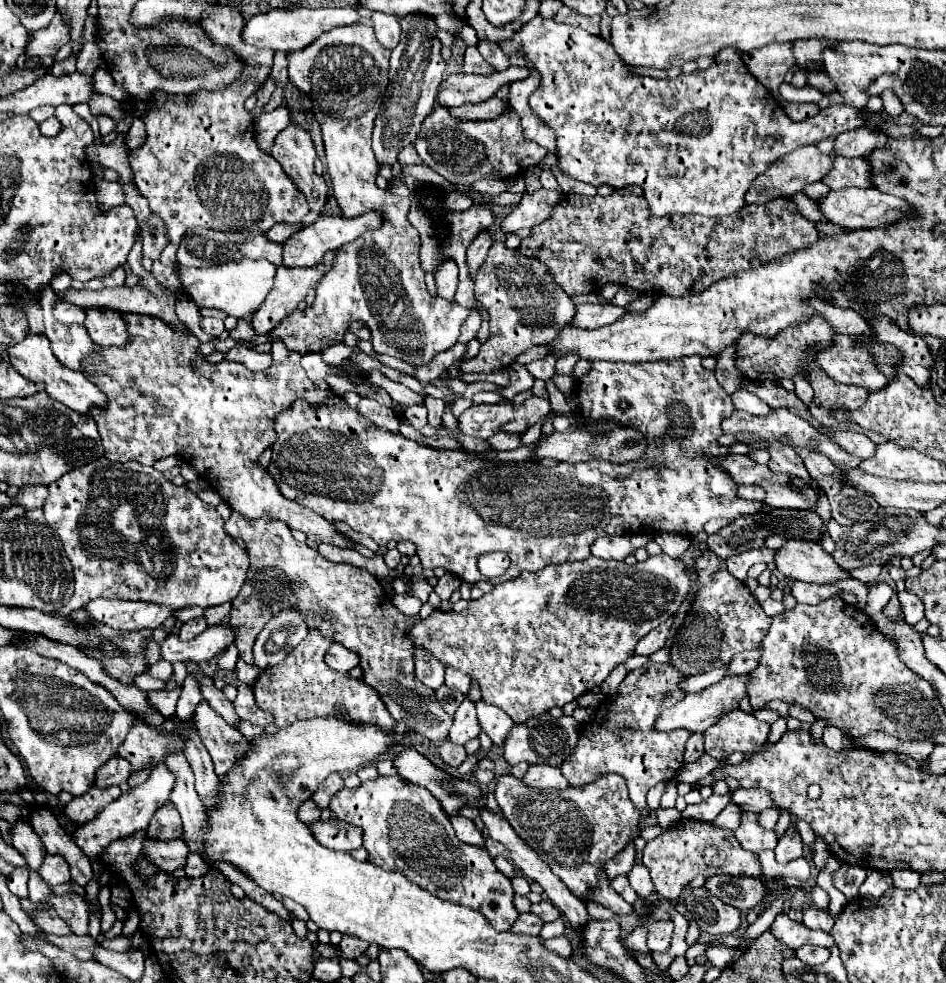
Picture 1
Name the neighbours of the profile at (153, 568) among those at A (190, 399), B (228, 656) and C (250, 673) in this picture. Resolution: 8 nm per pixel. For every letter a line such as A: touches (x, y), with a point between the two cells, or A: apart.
A: touches (127, 460)
B: apart
C: apart

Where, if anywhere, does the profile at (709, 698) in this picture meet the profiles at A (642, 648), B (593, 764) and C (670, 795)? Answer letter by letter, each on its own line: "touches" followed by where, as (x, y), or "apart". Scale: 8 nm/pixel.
A: apart
B: touches (671, 730)
C: apart

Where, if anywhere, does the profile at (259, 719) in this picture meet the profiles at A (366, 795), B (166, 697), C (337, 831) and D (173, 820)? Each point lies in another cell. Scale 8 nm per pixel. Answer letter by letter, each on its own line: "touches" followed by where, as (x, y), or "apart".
A: apart
B: apart
C: apart
D: apart

